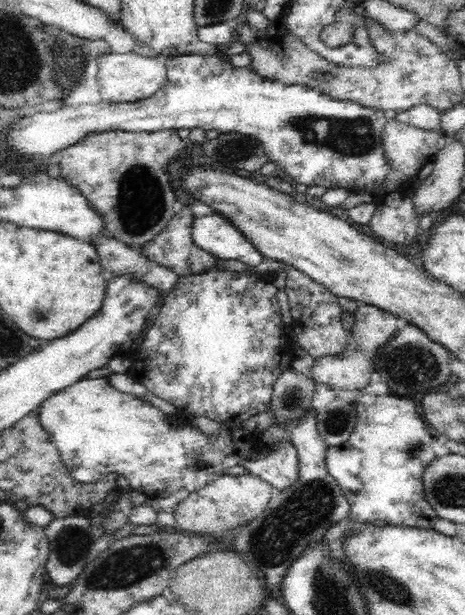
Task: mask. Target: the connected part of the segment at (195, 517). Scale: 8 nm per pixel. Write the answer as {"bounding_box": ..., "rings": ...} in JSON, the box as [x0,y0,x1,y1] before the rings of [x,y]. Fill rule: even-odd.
{"bounding_box":[173,473,274,535],"rings":[[[249,473],[237,476],[223,475],[211,484],[199,488],[179,504],[179,508],[173,514],[175,527],[197,535],[221,534],[259,516],[268,507],[274,492],[273,485],[260,476]]]}

